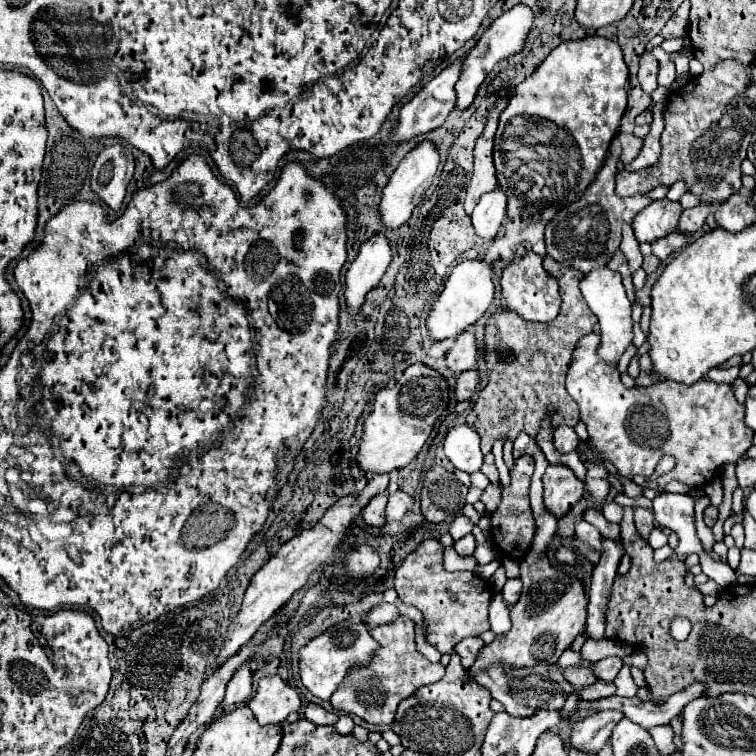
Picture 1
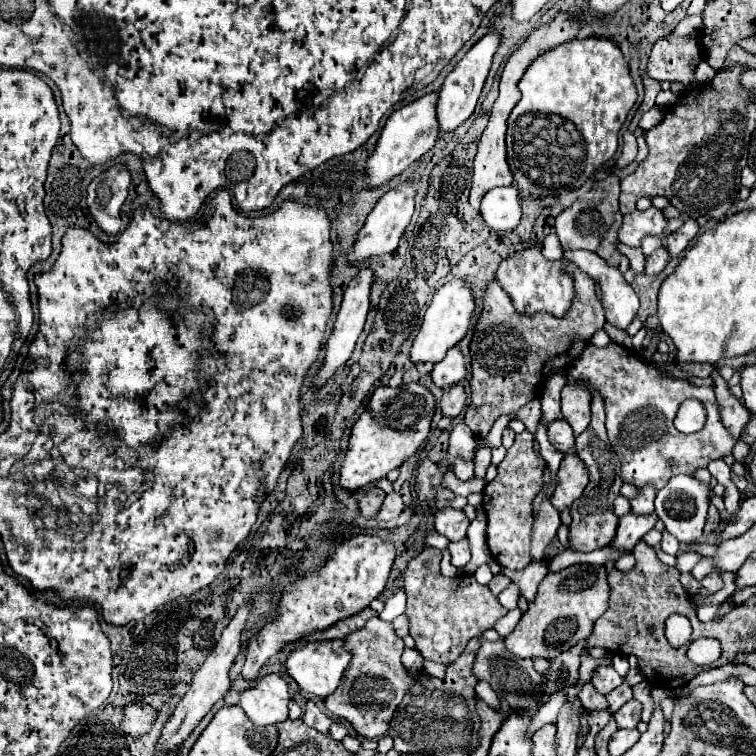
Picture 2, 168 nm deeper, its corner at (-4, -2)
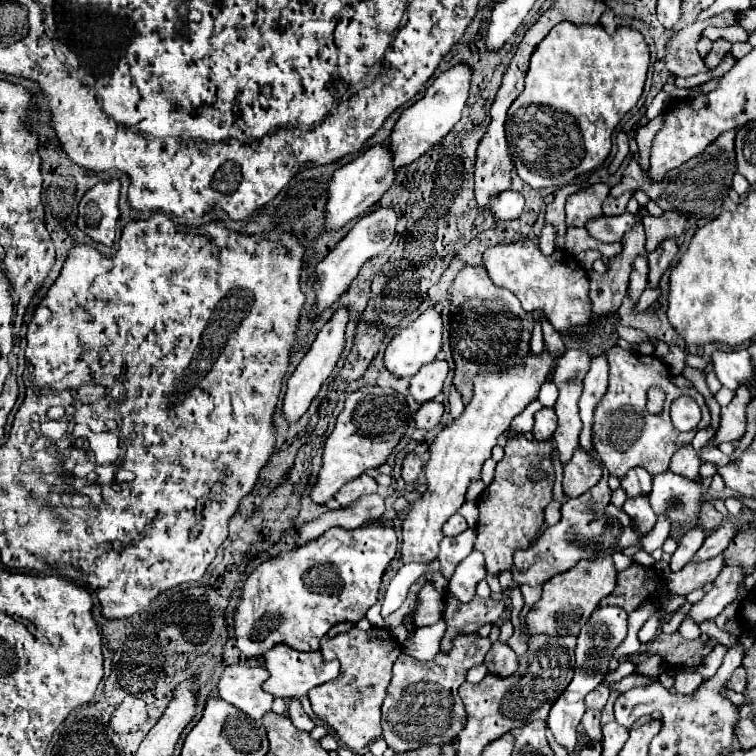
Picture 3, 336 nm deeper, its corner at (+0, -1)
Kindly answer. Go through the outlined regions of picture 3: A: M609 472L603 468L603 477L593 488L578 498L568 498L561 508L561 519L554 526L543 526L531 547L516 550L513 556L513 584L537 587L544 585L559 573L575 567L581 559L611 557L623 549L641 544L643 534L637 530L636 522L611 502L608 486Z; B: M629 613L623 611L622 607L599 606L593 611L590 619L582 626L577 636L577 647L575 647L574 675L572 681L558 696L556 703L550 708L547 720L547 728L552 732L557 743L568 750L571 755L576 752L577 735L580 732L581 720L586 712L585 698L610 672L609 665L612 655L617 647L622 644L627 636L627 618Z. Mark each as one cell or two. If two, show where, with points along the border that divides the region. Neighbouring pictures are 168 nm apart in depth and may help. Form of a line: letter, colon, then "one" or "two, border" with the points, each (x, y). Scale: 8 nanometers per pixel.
A: one
B: one

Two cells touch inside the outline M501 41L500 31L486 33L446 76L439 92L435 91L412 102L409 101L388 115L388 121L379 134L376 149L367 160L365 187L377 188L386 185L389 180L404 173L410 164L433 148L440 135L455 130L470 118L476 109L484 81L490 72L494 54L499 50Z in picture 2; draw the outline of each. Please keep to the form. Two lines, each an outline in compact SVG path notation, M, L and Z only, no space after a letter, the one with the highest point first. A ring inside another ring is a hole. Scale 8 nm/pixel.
M494 30L489 34L486 33L446 76L442 88L439 89L438 106L436 107L439 135L455 130L473 114L484 87L484 81L490 72L494 54L499 50L501 41L502 33L500 31Z
M439 92L426 94L421 98L402 105L401 108L388 115L384 129L379 134L376 149L367 160L365 187L377 188L389 183L389 180L398 177L414 161L434 147L439 138L439 123L436 107L438 106Z

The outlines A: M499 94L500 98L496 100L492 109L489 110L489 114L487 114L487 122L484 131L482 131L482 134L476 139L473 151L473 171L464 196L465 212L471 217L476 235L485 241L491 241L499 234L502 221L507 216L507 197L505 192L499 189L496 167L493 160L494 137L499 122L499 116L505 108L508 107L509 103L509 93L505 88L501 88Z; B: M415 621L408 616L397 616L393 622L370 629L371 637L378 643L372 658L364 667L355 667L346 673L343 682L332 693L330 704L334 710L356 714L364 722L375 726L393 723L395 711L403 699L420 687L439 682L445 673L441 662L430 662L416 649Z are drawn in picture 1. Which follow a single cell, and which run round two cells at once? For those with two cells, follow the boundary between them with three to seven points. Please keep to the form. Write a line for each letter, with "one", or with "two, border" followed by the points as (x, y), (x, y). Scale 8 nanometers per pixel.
A: two, border (498, 189), (485, 191), (468, 214)
B: one

